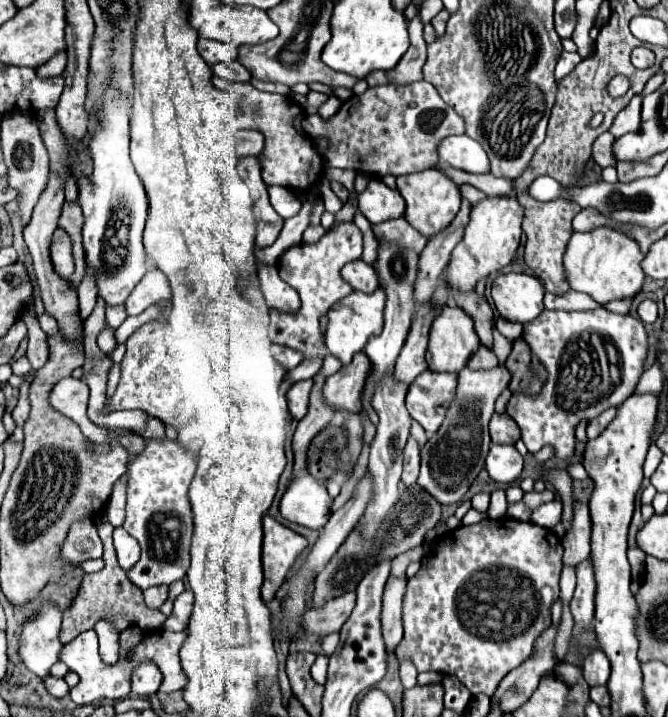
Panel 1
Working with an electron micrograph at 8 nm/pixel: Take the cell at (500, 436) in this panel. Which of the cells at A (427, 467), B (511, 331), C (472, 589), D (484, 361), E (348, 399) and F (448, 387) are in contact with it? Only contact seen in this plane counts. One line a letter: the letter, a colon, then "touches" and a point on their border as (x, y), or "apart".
A: touches (488, 427)
B: apart
C: apart
D: apart
E: apart
F: apart

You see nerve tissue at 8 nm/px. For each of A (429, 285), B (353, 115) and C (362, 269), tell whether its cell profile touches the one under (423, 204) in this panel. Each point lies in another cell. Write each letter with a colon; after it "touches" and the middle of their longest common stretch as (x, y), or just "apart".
A: touches (449, 223)
B: touches (415, 172)
C: apart

